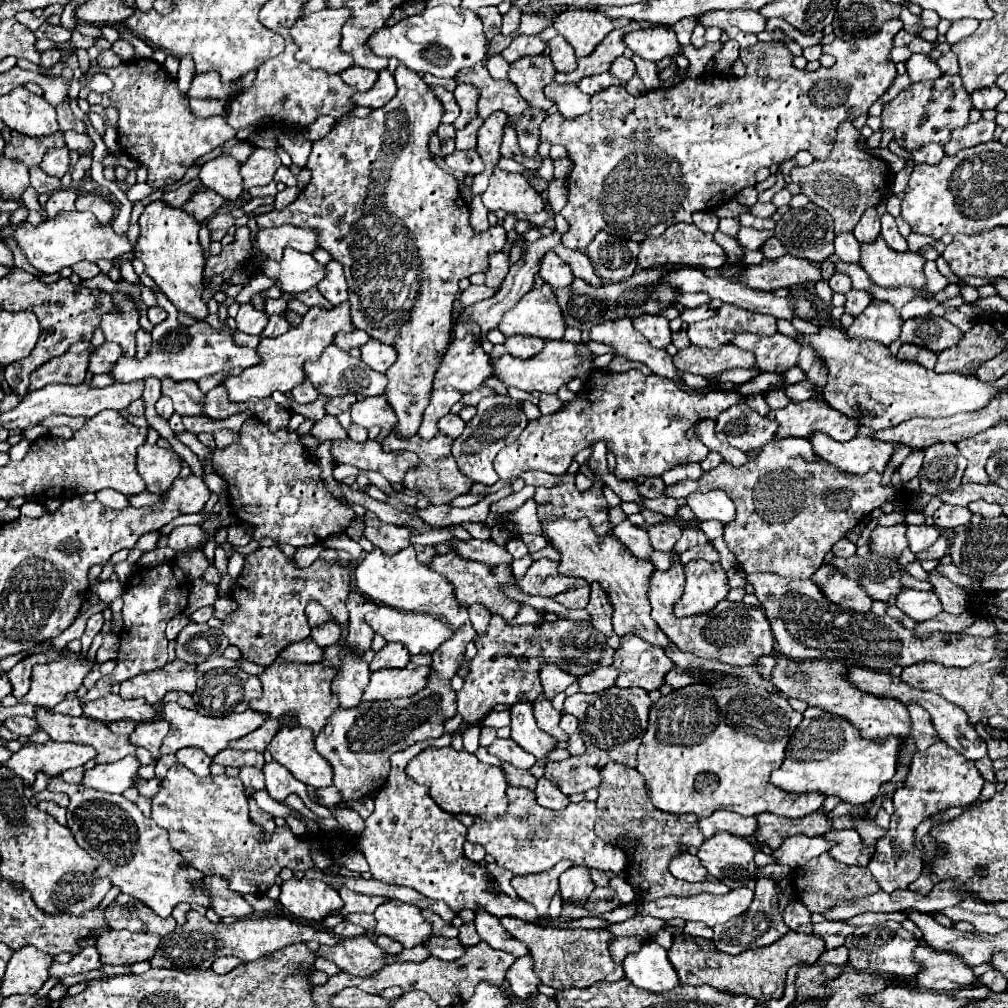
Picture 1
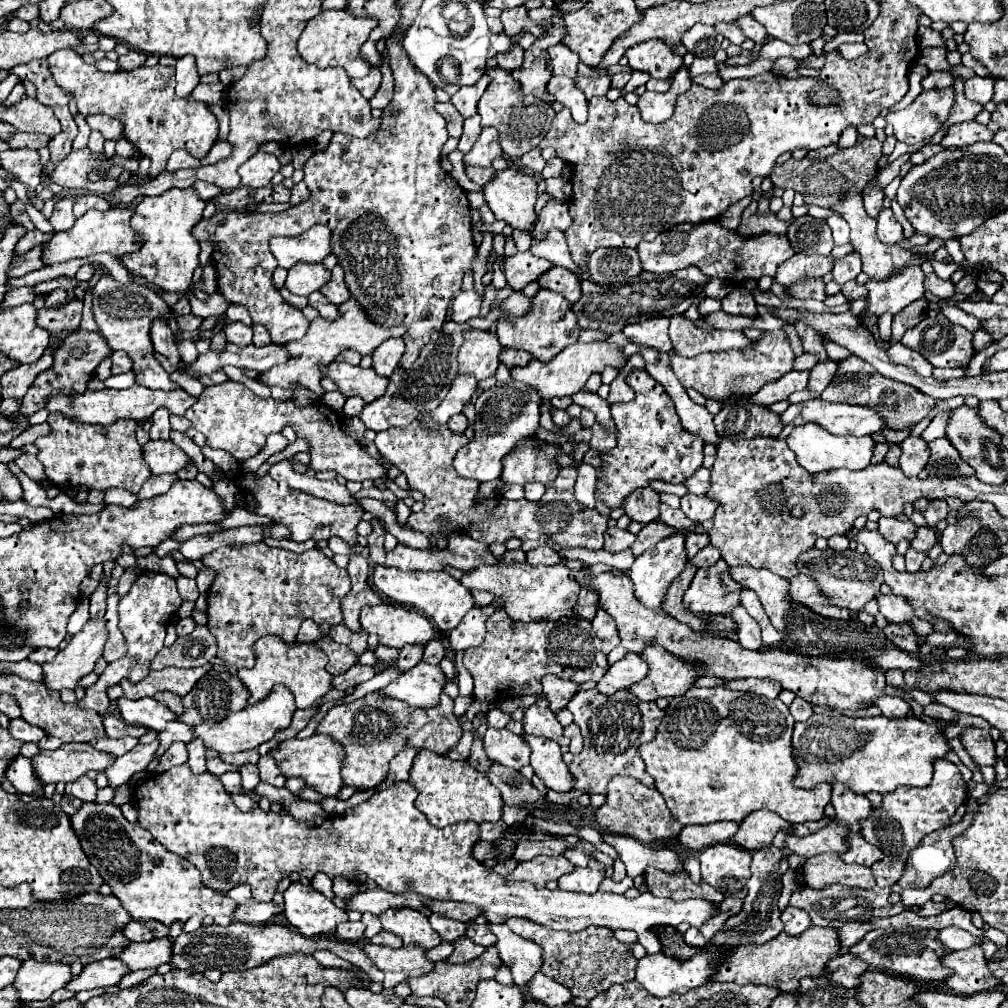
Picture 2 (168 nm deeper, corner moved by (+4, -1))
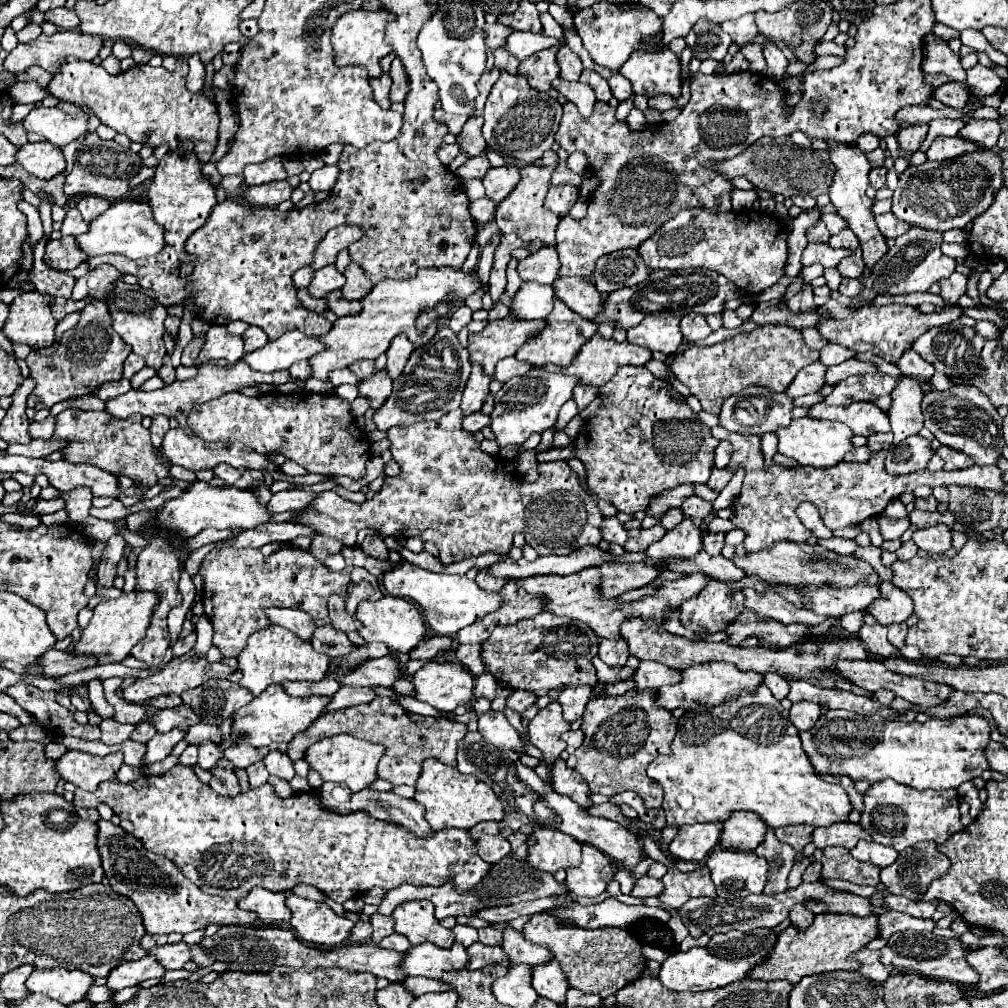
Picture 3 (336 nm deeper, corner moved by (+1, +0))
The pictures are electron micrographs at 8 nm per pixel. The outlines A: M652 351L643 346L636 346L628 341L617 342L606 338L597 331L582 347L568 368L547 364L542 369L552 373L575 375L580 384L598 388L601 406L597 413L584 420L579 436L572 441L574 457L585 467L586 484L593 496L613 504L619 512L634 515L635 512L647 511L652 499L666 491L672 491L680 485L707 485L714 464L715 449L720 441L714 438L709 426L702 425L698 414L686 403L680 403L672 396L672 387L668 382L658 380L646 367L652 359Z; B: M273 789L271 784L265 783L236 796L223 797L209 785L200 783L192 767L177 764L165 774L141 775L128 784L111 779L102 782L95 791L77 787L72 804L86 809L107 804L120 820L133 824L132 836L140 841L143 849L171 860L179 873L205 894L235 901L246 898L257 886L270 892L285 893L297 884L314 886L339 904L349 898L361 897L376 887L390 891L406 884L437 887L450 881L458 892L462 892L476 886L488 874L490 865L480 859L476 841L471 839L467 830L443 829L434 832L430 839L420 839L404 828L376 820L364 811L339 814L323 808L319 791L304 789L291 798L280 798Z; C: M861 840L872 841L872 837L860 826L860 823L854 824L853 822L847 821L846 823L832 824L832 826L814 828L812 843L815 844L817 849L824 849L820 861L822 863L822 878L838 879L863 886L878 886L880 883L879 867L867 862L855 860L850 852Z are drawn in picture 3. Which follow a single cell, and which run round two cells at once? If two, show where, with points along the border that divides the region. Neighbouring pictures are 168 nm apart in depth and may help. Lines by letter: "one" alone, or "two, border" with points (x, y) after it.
A: two, border (645, 366), (622, 365), (598, 388)
B: one
C: two, border (823, 848), (838, 845), (846, 847), (849, 851)

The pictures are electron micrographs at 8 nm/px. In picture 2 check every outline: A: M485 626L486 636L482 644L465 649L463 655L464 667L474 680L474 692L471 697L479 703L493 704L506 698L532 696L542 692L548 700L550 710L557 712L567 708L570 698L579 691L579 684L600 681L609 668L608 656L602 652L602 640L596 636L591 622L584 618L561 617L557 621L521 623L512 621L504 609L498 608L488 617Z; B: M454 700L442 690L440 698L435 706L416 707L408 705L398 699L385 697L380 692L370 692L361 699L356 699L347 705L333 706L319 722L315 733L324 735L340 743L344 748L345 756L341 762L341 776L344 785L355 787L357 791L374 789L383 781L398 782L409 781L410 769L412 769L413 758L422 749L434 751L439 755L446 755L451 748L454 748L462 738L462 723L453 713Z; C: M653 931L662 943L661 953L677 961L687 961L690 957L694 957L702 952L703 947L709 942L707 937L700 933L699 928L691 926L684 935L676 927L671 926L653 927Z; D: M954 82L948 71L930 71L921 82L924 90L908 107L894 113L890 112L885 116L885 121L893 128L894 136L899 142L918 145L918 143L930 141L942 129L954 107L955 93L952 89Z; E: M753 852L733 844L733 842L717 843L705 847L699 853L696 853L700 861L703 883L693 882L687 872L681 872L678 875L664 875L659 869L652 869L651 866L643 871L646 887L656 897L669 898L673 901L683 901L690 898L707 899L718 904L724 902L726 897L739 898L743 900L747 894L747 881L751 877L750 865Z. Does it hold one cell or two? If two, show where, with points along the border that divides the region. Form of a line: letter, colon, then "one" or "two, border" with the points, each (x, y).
A: two, border (578, 684), (574, 680), (564, 679), (547, 673), (540, 680), (541, 691)
B: two, border (420, 749), (415, 746), (408, 746), (400, 750), (388, 762), (388, 769), (384, 780)
C: two, border (683, 935), (683, 938), (689, 944), (702, 947)
D: two, border (952, 87), (944, 86), (924, 90)
E: two, border (703, 884), (708, 883), (717, 889), (724, 898)

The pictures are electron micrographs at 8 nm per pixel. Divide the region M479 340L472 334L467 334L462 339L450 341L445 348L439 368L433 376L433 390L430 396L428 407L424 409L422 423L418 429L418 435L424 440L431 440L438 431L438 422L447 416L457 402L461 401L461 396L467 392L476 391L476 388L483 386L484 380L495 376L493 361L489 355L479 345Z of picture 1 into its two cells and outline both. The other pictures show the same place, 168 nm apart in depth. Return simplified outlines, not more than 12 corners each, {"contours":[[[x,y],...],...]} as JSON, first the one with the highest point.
{"contours":[[[472,334],[451,340],[433,388],[466,394],[495,376]],[[433,388],[418,435],[439,432],[438,422],[461,401],[456,388]]]}

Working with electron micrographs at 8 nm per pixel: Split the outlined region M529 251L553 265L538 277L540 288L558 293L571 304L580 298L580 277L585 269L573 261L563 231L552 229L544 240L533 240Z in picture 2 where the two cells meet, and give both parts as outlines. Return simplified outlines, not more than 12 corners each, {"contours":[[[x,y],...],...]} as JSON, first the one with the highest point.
{"contours":[[[549,231],[533,240],[535,257],[565,267],[582,277],[585,269],[573,261],[564,232]],[[553,266],[537,279],[540,288],[571,304],[580,298],[581,280]]]}

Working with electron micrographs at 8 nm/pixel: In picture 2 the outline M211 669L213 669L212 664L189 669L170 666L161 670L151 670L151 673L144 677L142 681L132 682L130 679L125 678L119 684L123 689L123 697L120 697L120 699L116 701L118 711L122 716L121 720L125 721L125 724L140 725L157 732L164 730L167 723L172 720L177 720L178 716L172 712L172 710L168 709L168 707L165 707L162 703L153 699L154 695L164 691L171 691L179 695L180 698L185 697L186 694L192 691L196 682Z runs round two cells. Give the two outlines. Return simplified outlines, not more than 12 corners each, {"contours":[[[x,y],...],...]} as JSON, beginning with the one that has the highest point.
{"contours":[[[170,666],[151,670],[142,681],[125,678],[123,697],[131,700],[171,691],[182,698],[211,669]],[[120,697],[125,724],[164,730],[177,714],[153,697]]]}

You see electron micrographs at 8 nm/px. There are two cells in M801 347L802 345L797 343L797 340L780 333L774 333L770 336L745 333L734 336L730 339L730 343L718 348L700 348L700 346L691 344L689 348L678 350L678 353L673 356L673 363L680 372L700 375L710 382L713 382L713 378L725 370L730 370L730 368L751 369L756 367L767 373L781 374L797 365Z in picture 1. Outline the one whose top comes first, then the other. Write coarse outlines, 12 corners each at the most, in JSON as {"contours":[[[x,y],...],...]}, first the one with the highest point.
{"contours":[[[780,333],[739,334],[730,344],[754,353],[756,368],[781,374],[802,347]],[[728,343],[678,350],[680,372],[713,382],[730,368],[757,367],[755,354]]]}

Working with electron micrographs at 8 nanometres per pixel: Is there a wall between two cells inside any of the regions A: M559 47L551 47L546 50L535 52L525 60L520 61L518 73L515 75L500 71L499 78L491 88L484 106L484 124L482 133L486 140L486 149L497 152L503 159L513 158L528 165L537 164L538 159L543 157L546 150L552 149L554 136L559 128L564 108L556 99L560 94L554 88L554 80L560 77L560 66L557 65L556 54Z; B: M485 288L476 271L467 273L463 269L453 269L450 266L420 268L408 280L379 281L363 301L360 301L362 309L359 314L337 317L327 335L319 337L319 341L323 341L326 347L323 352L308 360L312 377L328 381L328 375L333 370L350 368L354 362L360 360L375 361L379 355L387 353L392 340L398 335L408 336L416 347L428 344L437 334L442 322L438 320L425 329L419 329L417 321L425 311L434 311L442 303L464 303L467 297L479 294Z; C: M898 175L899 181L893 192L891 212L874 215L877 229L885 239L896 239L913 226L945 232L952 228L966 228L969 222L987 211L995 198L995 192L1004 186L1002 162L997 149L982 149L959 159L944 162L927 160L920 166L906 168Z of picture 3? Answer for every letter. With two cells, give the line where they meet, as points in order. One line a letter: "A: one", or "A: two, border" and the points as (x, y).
A: two, border (517, 73), (522, 74), (532, 87), (545, 91), (555, 99)
B: one
C: two, border (890, 212), (901, 219), (912, 226)

